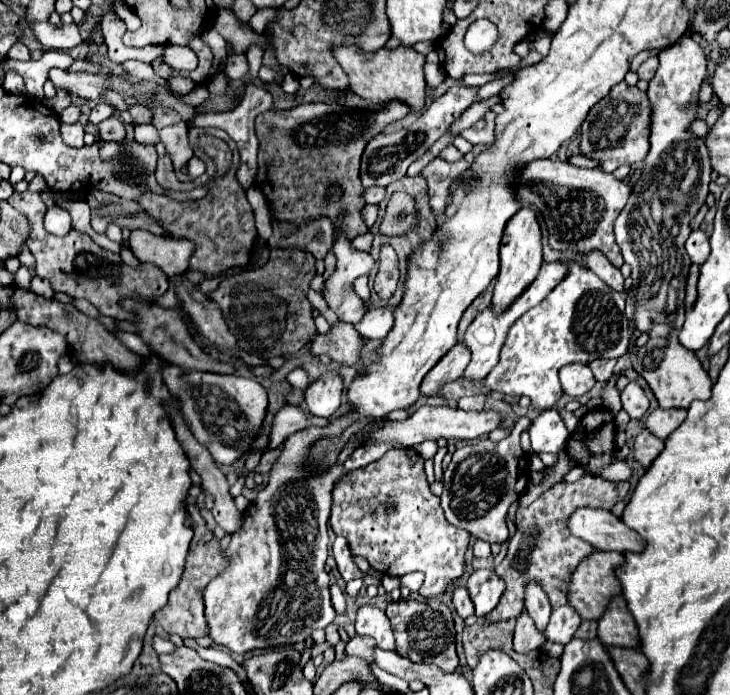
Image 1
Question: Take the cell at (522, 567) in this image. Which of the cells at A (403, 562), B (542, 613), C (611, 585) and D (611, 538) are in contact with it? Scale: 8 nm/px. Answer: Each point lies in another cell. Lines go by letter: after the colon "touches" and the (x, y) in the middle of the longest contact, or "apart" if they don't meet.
A: apart
B: touches (543, 590)
C: touches (573, 571)
D: touches (578, 536)

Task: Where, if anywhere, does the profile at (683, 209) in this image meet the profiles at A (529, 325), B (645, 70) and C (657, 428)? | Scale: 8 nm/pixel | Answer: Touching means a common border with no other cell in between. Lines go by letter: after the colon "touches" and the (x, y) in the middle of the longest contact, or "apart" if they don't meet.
A: touches (628, 322)
B: touches (656, 70)
C: touches (672, 407)

